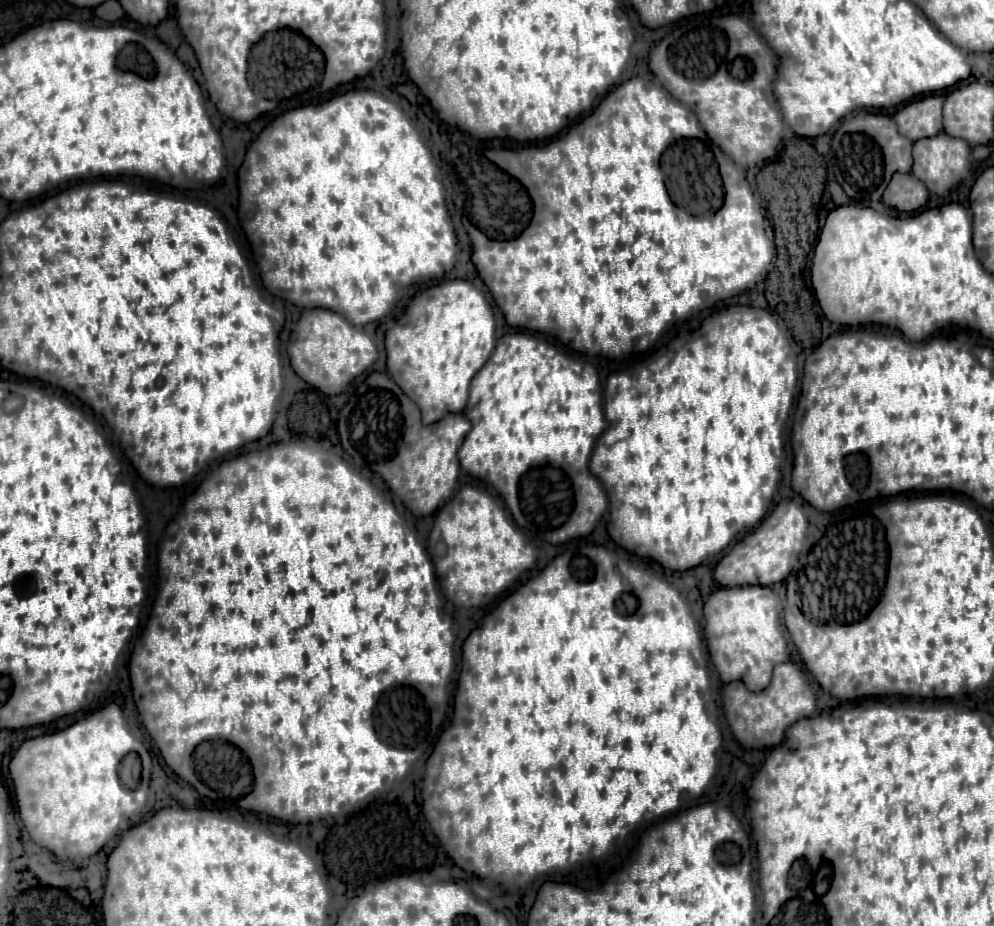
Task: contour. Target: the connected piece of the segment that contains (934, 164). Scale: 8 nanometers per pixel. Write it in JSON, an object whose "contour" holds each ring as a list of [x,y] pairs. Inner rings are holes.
{"contour":[[[942,131],[942,133],[938,133],[938,135],[934,135],[934,137],[918,139],[918,141],[914,143],[912,157],[914,157],[914,165],[912,165],[914,177],[920,179],[930,193],[944,195],[944,193],[948,193],[948,191],[968,173],[970,145],[968,145],[964,139],[950,137],[950,135],[946,135],[946,133]]]}

